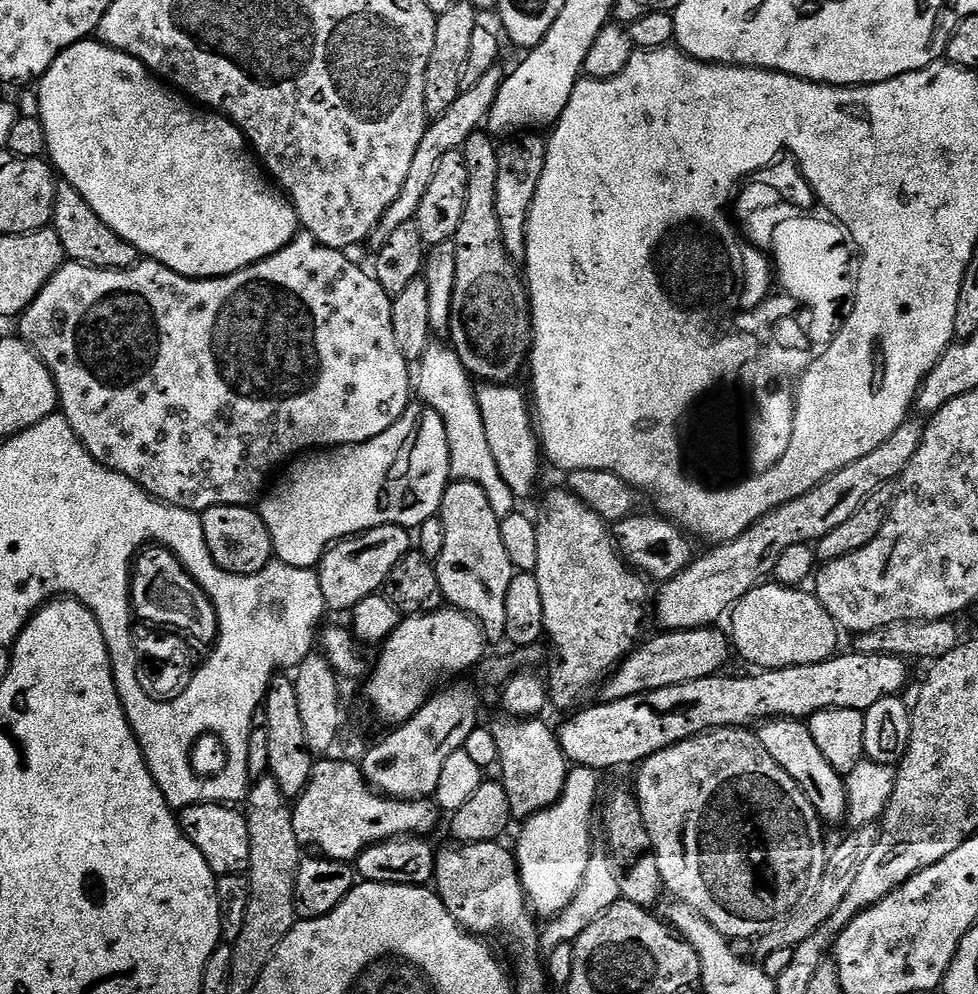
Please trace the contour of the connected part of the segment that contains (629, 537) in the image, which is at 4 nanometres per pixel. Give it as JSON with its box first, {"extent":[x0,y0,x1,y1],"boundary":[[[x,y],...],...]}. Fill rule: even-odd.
{"extent":[614,514,694,582],"boundary":[[[633,514],[614,524],[614,543],[621,556],[635,571],[656,582],[673,580],[682,570],[691,566],[694,559],[693,541],[689,533],[663,514],[640,516]],[[653,576],[653,577],[652,577]]]}

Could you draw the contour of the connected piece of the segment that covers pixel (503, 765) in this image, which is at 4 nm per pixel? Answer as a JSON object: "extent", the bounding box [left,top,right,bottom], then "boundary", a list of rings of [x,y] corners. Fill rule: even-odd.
{"extent":[490,718,570,822],"boundary":[[[524,718],[519,722],[508,722],[512,724],[491,725],[490,728],[492,737],[496,739],[498,754],[500,755],[498,768],[499,771],[504,771],[502,783],[506,790],[506,798],[510,798],[510,810],[513,817],[520,822],[557,804],[568,781],[570,762],[564,757],[559,735],[554,731],[554,728],[548,724],[543,724],[542,721],[543,719],[540,718]]]}

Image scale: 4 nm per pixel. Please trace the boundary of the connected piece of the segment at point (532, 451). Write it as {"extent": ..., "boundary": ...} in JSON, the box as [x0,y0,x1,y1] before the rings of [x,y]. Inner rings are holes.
{"extent":[477,384,542,500],"boundary":[[[512,384],[481,385],[477,391],[477,400],[495,465],[514,496],[522,500],[534,486],[542,454],[529,403],[527,406],[523,394],[514,387]]]}

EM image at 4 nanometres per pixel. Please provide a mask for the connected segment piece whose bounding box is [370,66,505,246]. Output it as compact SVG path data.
M493 66L486 71L479 73L475 77L476 81L469 83L461 91L458 99L449 108L435 117L424 131L422 142L418 142L418 150L414 150L414 162L410 162L410 174L406 174L406 182L394 202L382 214L376 229L372 231L370 240L373 245L379 246L398 230L398 226L411 224L415 221L418 206L422 206L422 198L426 194L426 189L430 187L430 181L434 179L434 170L438 170L438 162L442 162L445 154L450 154L450 150L455 148L463 149L466 138L470 138L472 132L477 131L487 121L488 112L494 106L494 98L502 86L505 78L503 71L499 72L499 67Z

